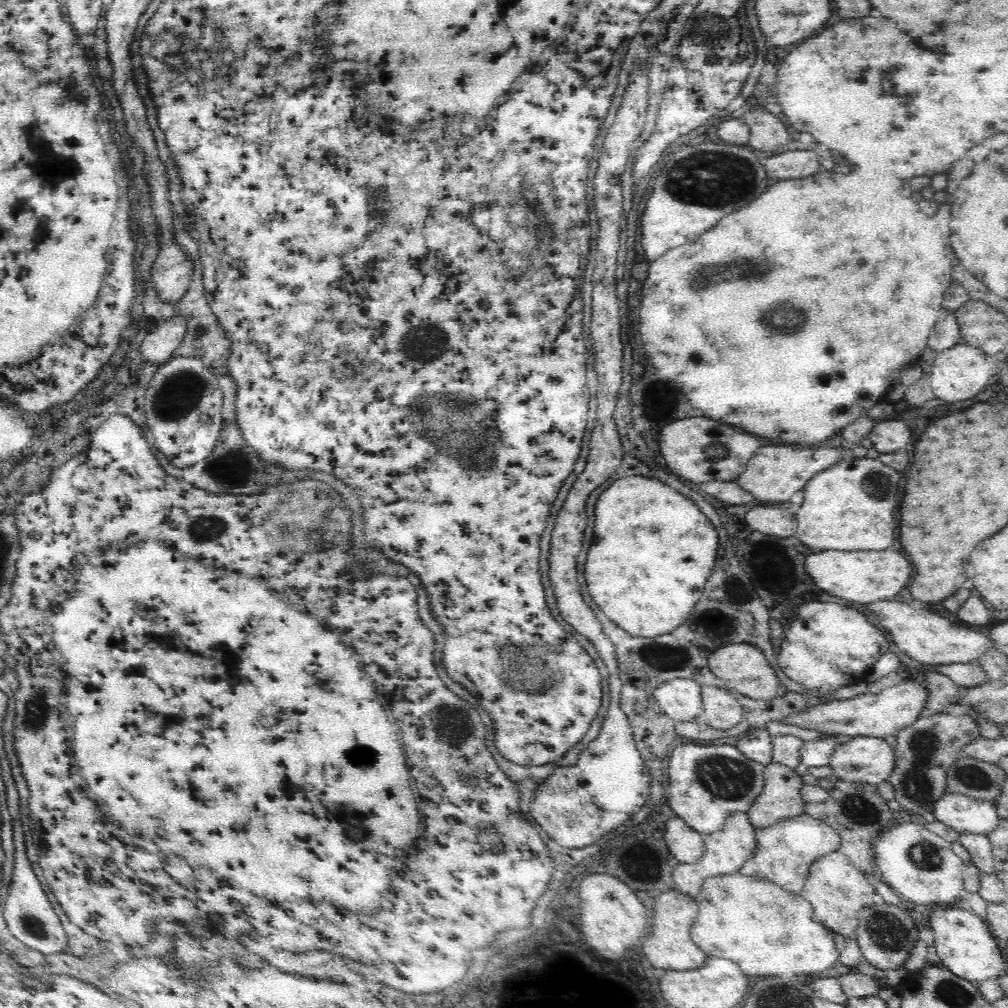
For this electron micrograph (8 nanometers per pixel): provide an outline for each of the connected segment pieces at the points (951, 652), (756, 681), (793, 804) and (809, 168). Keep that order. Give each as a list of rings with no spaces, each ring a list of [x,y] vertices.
[[[878,600],[868,604],[868,610],[874,612],[878,618],[880,626],[890,634],[894,644],[908,654],[910,658],[924,662],[924,664],[954,664],[956,662],[968,663],[978,660],[988,648],[992,647],[992,641],[987,634],[980,634],[974,630],[968,630],[964,626],[956,626],[954,622],[932,614],[924,608],[916,610],[904,602],[894,602],[894,600]]]
[[[728,644],[717,648],[709,657],[711,671],[732,690],[752,698],[752,700],[772,700],[784,696],[788,691],[782,684],[762,650],[750,644]]]
[[[776,762],[765,765],[764,786],[747,812],[752,826],[755,829],[766,828],[779,820],[801,815],[805,804],[800,795],[802,786],[802,777],[796,773],[795,769]]]
[[[812,147],[790,151],[784,148],[775,154],[776,156],[764,162],[764,170],[768,178],[776,178],[778,181],[802,178],[821,169],[818,154]]]

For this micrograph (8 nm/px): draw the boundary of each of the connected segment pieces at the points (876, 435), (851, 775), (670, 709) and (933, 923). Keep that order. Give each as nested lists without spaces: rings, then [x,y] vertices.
[[[886,418],[874,425],[870,437],[876,451],[881,454],[891,454],[902,451],[902,448],[910,444],[912,432],[904,420]]]
[[[851,737],[849,742],[840,743],[832,750],[829,766],[833,768],[834,774],[842,780],[877,785],[887,780],[894,766],[894,749],[888,742],[878,737]]]
[[[678,677],[659,684],[653,695],[674,722],[688,722],[700,719],[703,710],[700,690],[701,684],[696,680]]]
[[[961,905],[938,909],[930,916],[930,928],[934,931],[937,956],[953,975],[978,985],[1005,973],[1007,965],[1000,942],[991,934],[987,922],[974,911],[968,911]]]

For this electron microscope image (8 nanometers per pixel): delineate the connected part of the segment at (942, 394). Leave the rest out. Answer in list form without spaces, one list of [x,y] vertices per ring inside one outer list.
[[[958,343],[948,350],[940,351],[933,360],[930,380],[935,398],[940,398],[946,402],[960,402],[974,398],[976,394],[985,390],[992,378],[999,369],[1003,359],[1006,359],[1007,352],[990,356],[981,348]]]

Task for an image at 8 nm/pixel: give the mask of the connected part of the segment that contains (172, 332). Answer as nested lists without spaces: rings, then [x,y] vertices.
[[[173,316],[164,324],[161,324],[148,334],[148,338],[144,338],[142,342],[142,358],[148,364],[158,366],[166,364],[172,360],[174,351],[180,346],[186,329],[184,328],[184,318]]]

